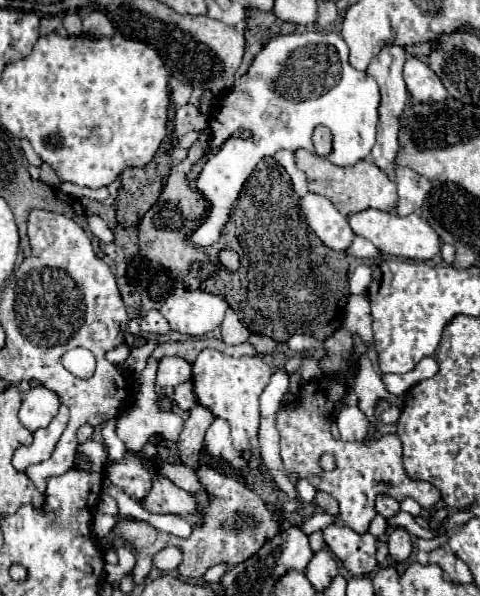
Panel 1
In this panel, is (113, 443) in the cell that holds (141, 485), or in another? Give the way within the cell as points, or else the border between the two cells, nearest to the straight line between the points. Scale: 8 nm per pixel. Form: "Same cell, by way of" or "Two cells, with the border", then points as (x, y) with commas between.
Two cells, with the border (108, 462), (121, 461), (121, 459), (123, 459), (123, 457), (125, 456), (125, 451), (127, 451), (128, 448)

